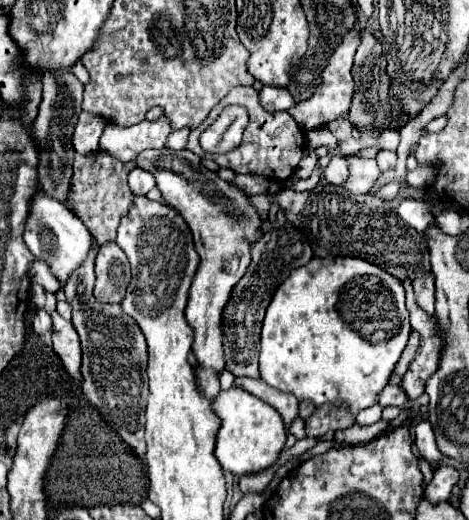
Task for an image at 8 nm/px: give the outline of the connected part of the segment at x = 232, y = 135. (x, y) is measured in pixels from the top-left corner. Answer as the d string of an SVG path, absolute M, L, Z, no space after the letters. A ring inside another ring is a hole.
M229 106L201 134L201 148L209 154L229 152L241 144L241 134L247 126L247 108Z

